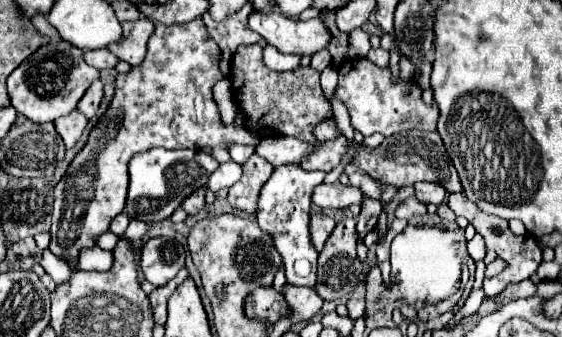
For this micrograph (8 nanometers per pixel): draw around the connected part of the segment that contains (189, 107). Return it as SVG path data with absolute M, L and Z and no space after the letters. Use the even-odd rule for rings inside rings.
M203 19L189 21L187 25L163 25L155 23L155 33L147 43L145 61L139 67L133 67L127 75L117 75L115 81L115 97L99 119L99 123L91 129L87 145L75 155L71 161L65 177L55 185L55 205L51 211L53 225L51 225L51 245L49 249L63 257L65 261L77 261L79 251L83 247L95 247L99 235L109 231L111 221L123 211L127 199L127 165L135 153L147 151L151 147L165 147L165 149L205 149L211 147L213 155L219 163L229 161L227 145L229 143L251 143L259 145L259 137L237 125L225 125L217 111L213 99L213 85L223 77L217 61L219 61L219 47L209 37Z

